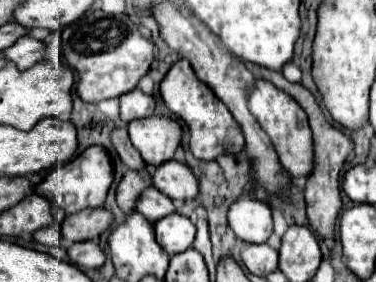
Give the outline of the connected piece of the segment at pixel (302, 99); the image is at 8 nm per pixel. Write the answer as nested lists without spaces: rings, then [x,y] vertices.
[[[245,63],[259,79],[265,79],[265,81],[271,81],[275,87],[279,87],[281,91],[289,93],[301,107],[303,111],[307,113],[309,117],[309,125],[311,125],[311,131],[313,131],[313,141],[315,141],[315,171],[313,175],[307,179],[307,187],[305,187],[305,201],[307,201],[307,217],[309,217],[309,223],[313,227],[313,231],[321,237],[321,239],[333,239],[335,237],[335,221],[337,221],[337,215],[341,211],[341,191],[339,191],[339,173],[349,157],[349,153],[353,151],[353,139],[349,135],[345,135],[341,129],[333,127],[321,113],[321,107],[317,105],[315,97],[311,95],[309,89],[305,89],[301,83],[291,83],[287,81],[279,71],[271,71],[271,69],[265,69],[265,67],[259,67],[259,65],[253,65],[253,63]]]

